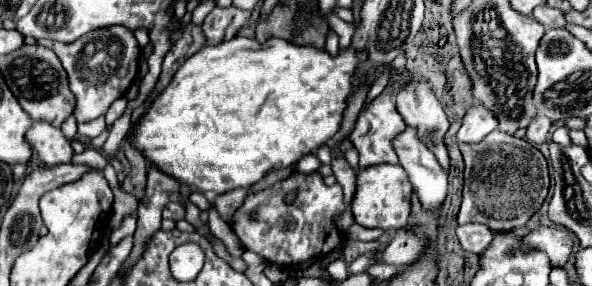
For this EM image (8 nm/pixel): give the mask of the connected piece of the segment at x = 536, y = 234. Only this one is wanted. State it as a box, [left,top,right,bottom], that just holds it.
[523,227,573,267]

